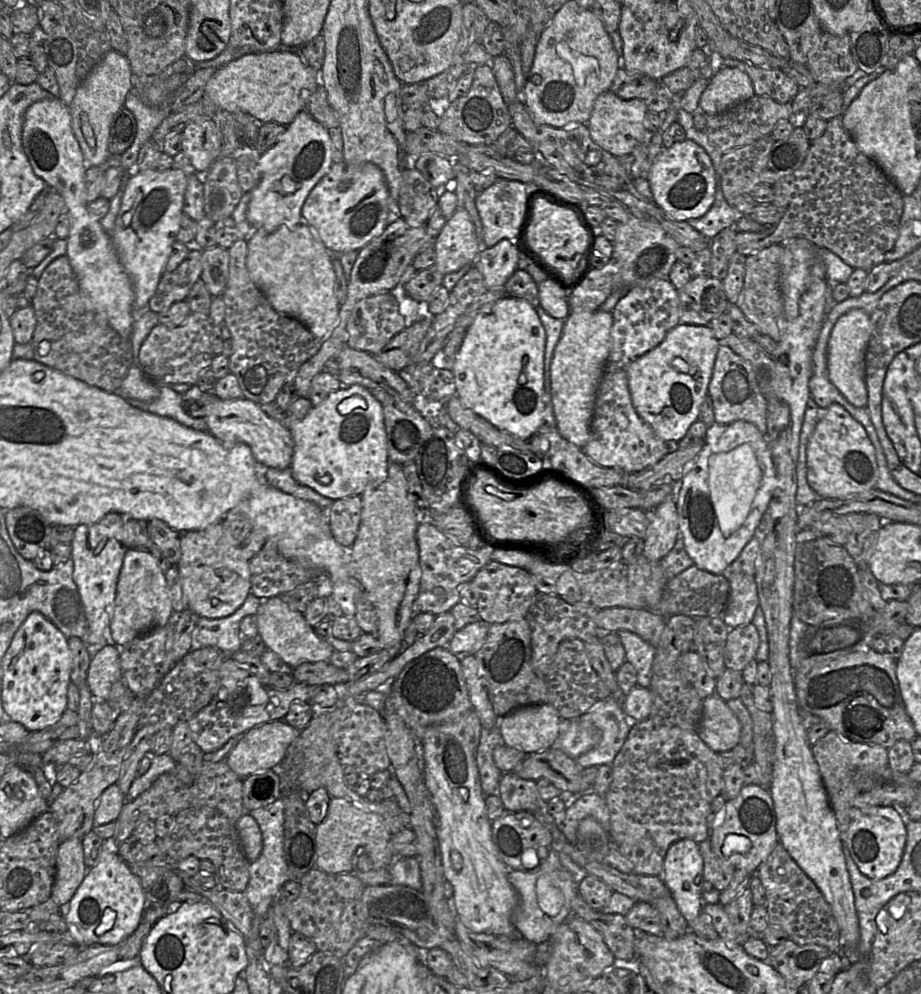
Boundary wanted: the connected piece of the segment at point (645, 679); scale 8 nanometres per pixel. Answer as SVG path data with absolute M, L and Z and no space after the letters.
M621 630L618 635L625 648L626 661L637 671L637 685L649 688L656 647L631 631Z

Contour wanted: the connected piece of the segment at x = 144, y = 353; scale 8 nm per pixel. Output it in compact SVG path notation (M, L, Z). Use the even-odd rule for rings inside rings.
M190 313L177 327L157 324L143 341L137 364L143 373L157 385L195 385L200 373L209 368L213 358L210 335L212 324L207 316Z

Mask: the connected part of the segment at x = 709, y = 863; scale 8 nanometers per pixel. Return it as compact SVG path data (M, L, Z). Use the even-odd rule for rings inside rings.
M710 839L698 844L703 858L703 878L712 883L719 891L724 890L731 882L735 868L720 860L711 848Z

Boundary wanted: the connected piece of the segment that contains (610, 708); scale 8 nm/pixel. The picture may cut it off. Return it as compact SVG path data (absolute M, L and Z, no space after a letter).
M613 697L605 698L595 703L583 715L572 720L590 723L597 727L602 734L600 743L576 758L576 763L583 769L601 765L612 767L612 763L625 743L632 725L632 721L623 712L622 701Z

